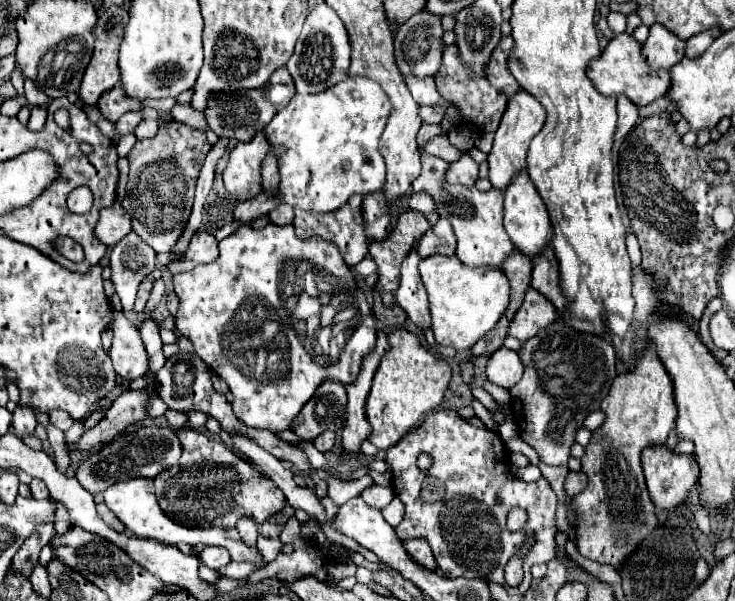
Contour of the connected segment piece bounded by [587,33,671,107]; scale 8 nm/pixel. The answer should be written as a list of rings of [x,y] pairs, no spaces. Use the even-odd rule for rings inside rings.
[[[621,33],[609,41],[607,49],[597,59],[593,59],[589,63],[587,75],[603,95],[625,95],[637,107],[641,107],[641,105],[647,105],[647,103],[651,103],[667,93],[667,89],[671,87],[669,71],[651,69],[645,61],[645,57],[641,55],[641,47],[643,45],[639,41],[635,41],[633,35]]]

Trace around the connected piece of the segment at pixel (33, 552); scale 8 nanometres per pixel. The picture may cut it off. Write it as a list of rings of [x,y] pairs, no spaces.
[[[47,523],[45,527],[41,527],[41,531],[37,531],[37,535],[31,535],[23,547],[15,553],[13,557],[13,571],[17,571],[23,577],[31,577],[37,561],[39,561],[39,551],[49,543],[49,539],[53,537],[55,529],[51,523]]]

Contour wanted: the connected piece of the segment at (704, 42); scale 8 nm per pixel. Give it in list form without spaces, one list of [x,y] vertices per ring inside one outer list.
[[[707,29],[707,31],[701,31],[699,35],[693,35],[689,41],[687,41],[687,47],[685,47],[685,57],[699,57],[703,55],[703,51],[715,41],[715,31],[713,29]]]

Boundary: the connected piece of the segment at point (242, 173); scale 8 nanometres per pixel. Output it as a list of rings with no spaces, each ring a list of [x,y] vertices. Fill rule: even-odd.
[[[259,131],[253,141],[237,143],[223,171],[225,189],[237,201],[255,199],[261,193],[261,161],[269,151],[269,143]]]

